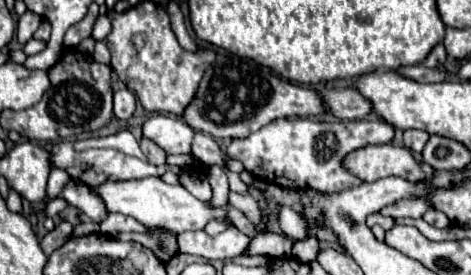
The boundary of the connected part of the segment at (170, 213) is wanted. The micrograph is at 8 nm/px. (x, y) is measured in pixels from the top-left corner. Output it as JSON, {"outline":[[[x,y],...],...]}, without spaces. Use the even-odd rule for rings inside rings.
{"outline":[[[214,165],[214,173],[210,173],[210,183],[214,187],[214,197],[210,201],[196,199],[182,185],[168,185],[158,177],[146,177],[138,181],[106,181],[96,187],[96,193],[104,199],[106,209],[110,213],[122,213],[134,217],[144,227],[164,227],[172,233],[180,231],[196,231],[204,229],[210,219],[224,221],[228,219],[228,179],[220,167]]]}

